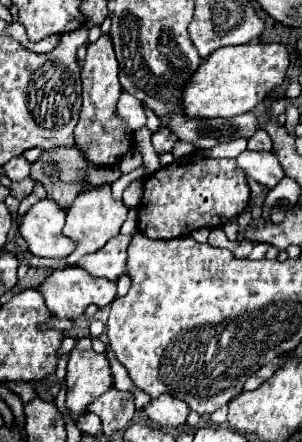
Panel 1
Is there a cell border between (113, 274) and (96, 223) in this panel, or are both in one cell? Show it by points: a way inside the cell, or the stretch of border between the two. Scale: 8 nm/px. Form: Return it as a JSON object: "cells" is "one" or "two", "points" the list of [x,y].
{"cells":"two","points":[[78,265],[78,261],[82,260],[83,256],[91,255],[93,252],[99,251],[111,238],[113,238],[113,236],[118,236],[120,234]]}

